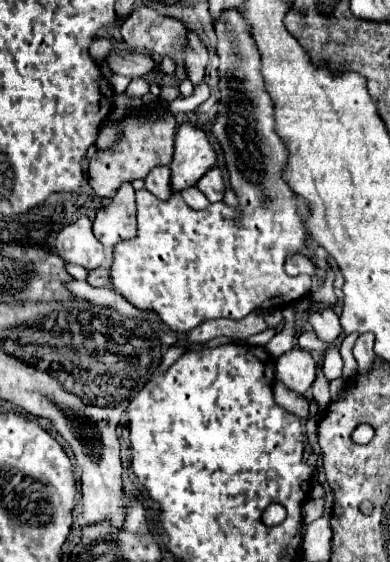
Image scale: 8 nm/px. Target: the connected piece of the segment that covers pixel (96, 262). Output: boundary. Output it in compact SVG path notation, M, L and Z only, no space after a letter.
M86 216L68 224L58 234L56 252L62 260L74 262L86 270L94 270L104 264L102 244L92 234L92 222Z

